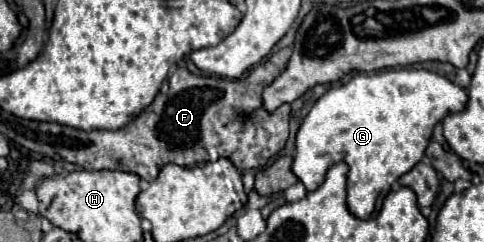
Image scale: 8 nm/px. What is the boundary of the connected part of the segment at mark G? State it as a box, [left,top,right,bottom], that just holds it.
[293,69,467,219]

